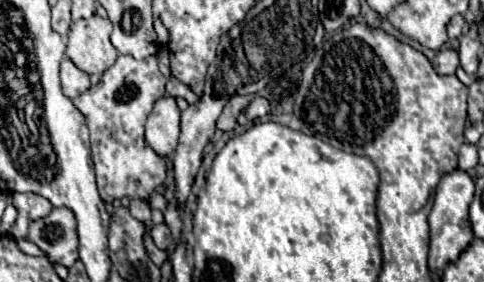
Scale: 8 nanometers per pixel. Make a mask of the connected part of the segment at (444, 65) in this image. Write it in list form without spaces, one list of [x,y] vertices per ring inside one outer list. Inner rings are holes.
[[[441,50],[437,52],[435,60],[433,60],[433,68],[437,70],[437,74],[455,74],[459,66],[459,58],[457,58],[457,52],[455,50]]]

